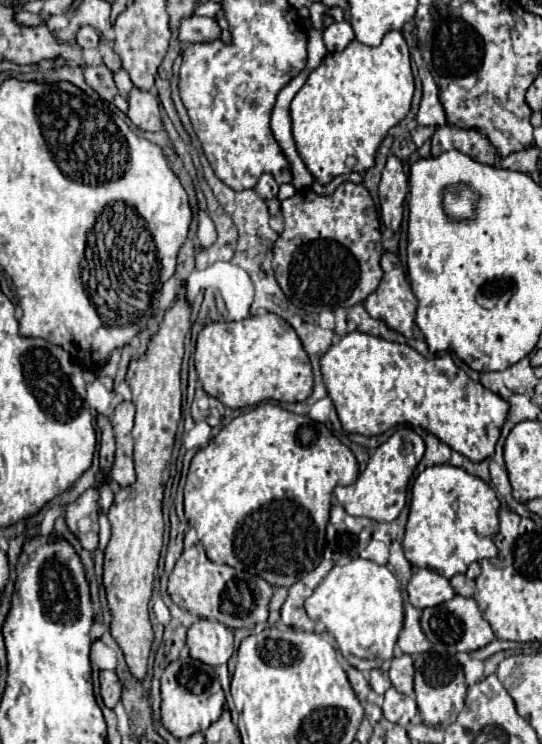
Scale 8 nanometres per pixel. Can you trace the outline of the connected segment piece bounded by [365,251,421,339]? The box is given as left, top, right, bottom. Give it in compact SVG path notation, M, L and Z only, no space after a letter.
M385 251L383 257L381 257L381 267L383 267L385 275L383 275L379 287L365 299L365 309L369 311L371 317L385 321L387 327L403 333L405 337L409 337L409 339L411 339L411 337L419 339L419 337L421 337L421 331L419 331L419 327L415 325L417 299L415 299L415 295L413 295L413 291L411 291L411 283L409 283L409 279L407 279L407 275L403 273L403 267L401 267L399 257L397 257L395 253L391 253L391 251Z

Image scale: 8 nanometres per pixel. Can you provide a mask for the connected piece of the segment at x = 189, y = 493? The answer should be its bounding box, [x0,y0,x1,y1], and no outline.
[185,403,359,587]

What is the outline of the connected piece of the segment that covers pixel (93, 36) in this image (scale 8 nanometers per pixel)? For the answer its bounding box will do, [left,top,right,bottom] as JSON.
[75,27,101,47]

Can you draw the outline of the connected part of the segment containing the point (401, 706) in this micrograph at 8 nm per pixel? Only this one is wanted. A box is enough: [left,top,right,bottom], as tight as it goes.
[381,687,417,727]

